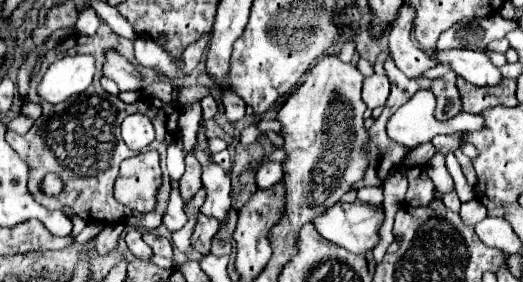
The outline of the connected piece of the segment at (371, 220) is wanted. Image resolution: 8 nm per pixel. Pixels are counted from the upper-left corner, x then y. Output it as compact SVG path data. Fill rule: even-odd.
M356 200L352 204L342 204L340 202L336 206L326 208L326 212L322 212L316 218L312 218L312 224L314 224L316 232L322 238L326 238L326 240L350 250L350 252L360 254L360 252L374 250L374 246L378 244L378 228L380 228L382 220L384 220L384 214L382 214L382 210L378 206L372 206L372 204Z

